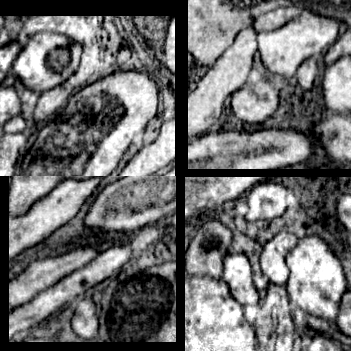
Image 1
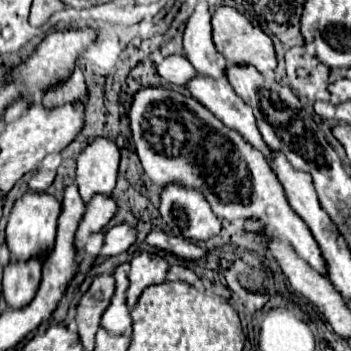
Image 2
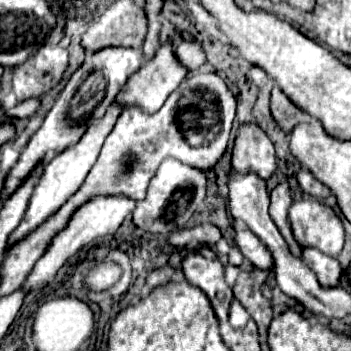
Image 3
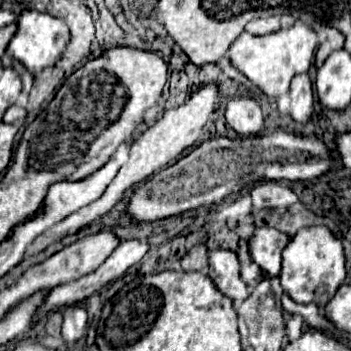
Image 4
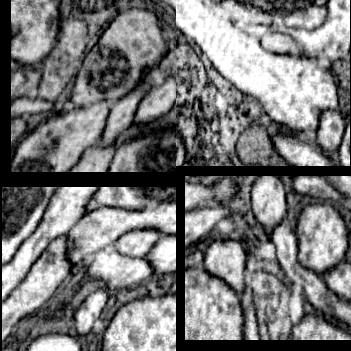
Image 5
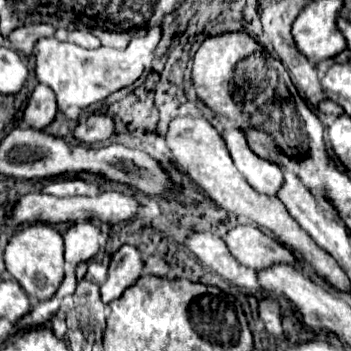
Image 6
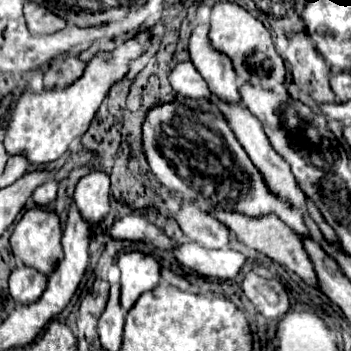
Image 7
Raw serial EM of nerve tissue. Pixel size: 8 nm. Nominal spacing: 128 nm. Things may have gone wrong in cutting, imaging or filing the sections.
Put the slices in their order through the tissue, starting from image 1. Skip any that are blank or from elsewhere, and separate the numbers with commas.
1, 4, 6, 5, 7, 2, 3

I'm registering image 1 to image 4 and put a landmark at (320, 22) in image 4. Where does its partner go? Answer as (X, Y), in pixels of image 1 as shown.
(332, 22)

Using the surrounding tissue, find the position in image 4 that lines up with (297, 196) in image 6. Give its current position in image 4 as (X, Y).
(52, 200)

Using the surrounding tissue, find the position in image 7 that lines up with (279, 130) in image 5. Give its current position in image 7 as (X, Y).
(73, 143)

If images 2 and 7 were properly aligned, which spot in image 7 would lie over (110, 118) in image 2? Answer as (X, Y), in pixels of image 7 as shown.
(107, 119)

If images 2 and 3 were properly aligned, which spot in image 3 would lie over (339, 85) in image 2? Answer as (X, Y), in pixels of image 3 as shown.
(10, 83)

